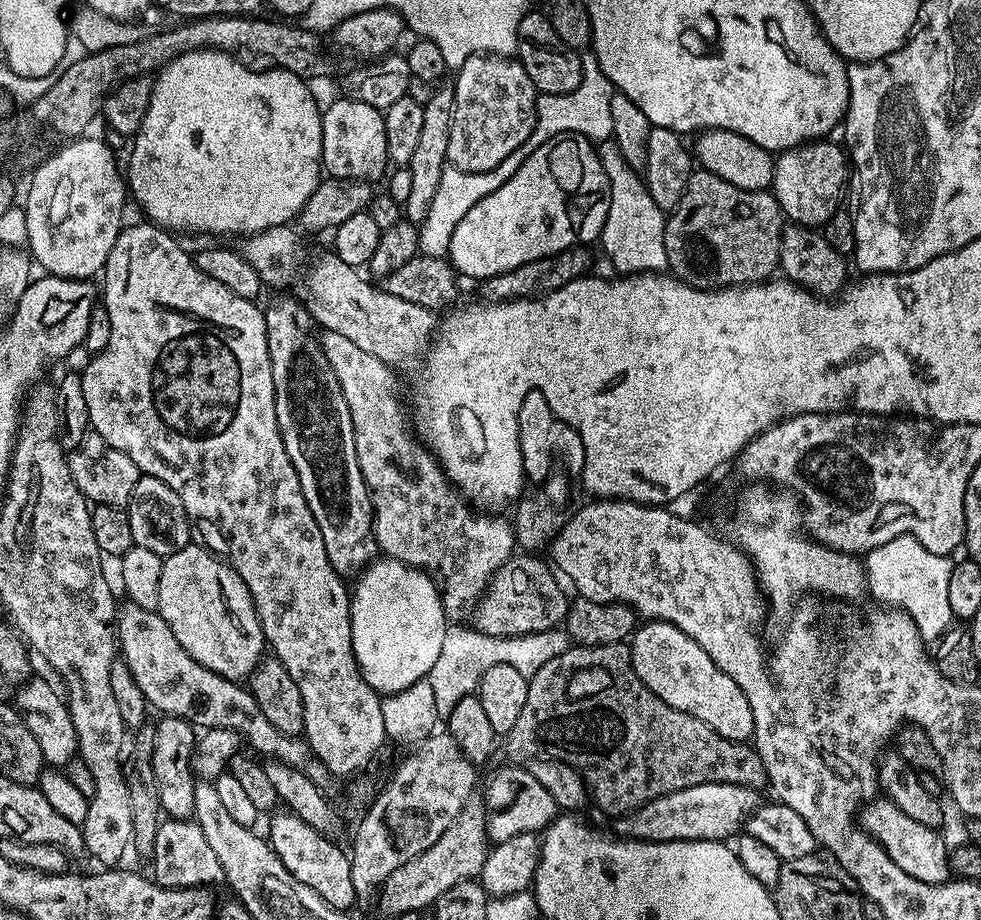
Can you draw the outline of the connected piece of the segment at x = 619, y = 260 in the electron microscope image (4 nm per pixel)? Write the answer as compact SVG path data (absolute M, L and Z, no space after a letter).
M615 142L601 143L598 151L604 173L610 182L610 210L600 231L599 247L604 247L609 262L620 271L617 273L663 273L668 268L664 241L666 213L657 206L654 198L650 198L650 190L644 183L641 173L626 166L626 158L622 158Z

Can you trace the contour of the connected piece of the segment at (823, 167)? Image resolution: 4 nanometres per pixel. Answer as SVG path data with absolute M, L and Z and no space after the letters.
M828 138L814 140L810 144L800 144L797 148L788 148L775 157L770 191L781 213L791 223L816 230L833 214L841 211L840 199L844 196L844 183L850 180L850 160L845 149L839 143L836 145L832 142Z

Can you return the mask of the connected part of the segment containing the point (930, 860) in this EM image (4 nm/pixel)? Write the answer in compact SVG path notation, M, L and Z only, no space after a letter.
M886 798L869 800L859 809L858 824L880 843L886 854L890 854L894 866L906 870L910 878L918 878L918 882L927 884L946 884L953 879L954 875L948 861L950 848L949 845L944 845L943 838L939 836L941 833L935 828L922 826L922 822L914 822L914 818L902 814L902 810L894 806L894 802Z

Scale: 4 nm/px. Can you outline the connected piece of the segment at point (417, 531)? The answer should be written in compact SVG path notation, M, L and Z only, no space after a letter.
M321 331L318 339L322 346L322 354L326 354L326 362L330 362L330 370L338 378L338 386L342 386L342 394L346 398L346 406L350 406L350 422L354 426L354 450L358 450L358 470L362 470L362 478L368 487L368 493L372 499L372 533L376 539L376 547L385 557L393 560L400 560L403 564L409 564L415 568L421 568L428 574L431 580L436 584L436 589L440 592L440 601L444 607L444 615L449 621L456 622L459 616L467 617L475 609L476 601L484 593L488 586L488 581L492 579L493 574L507 562L517 547L514 528L511 523L503 520L500 514L481 514L474 510L473 505L460 495L460 491L448 480L444 468L439 460L433 456L424 443L422 443L410 423L410 412L404 409L404 404L400 401L400 392L396 389L396 378L392 374L393 369L387 364L383 364L374 354L366 354L366 350L361 350L356 343L350 342L350 338L345 338L342 334Z

